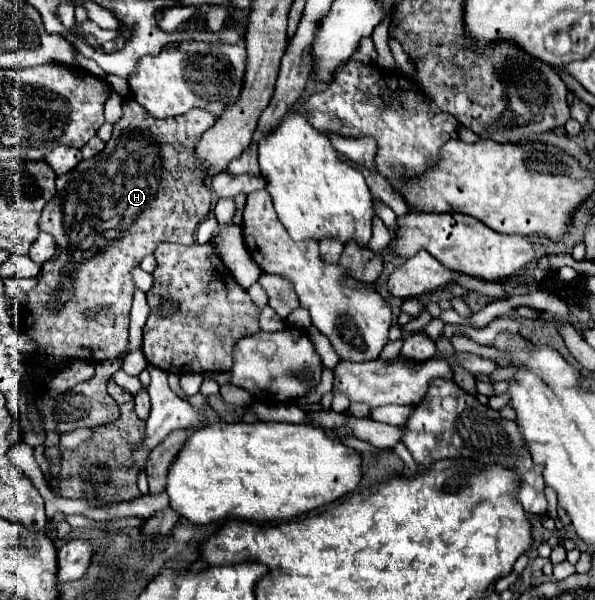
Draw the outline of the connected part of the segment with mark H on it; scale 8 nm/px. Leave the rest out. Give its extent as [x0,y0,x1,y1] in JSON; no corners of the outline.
[25,98,215,380]

